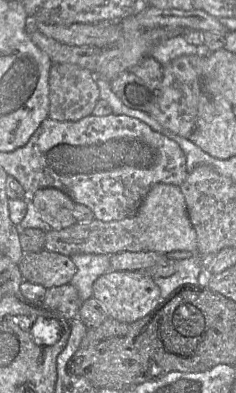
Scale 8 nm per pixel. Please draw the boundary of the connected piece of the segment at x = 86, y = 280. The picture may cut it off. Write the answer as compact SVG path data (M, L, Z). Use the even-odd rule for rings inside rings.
M75 254L71 256L76 266L76 273L73 276L70 283L77 289L81 302L84 302L93 296L93 285L100 276L108 272L121 272L121 271L110 271L110 256L111 255L112 254Z

